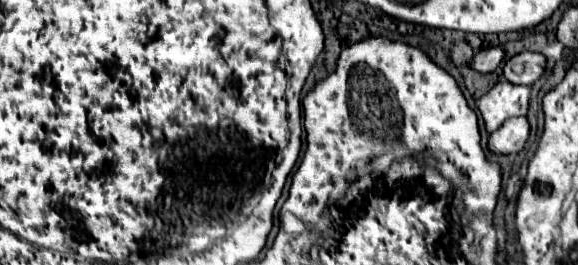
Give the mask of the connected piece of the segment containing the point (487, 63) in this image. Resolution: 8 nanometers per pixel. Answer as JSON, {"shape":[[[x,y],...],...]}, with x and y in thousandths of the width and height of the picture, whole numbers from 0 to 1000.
{"shape":[[[853,174],[853,181],[832,189],[832,196],[818,219],[815,249],[818,249],[825,272],[853,272],[853,264],[870,234],[870,219],[874,219],[874,189],[870,189],[867,174]]]}

